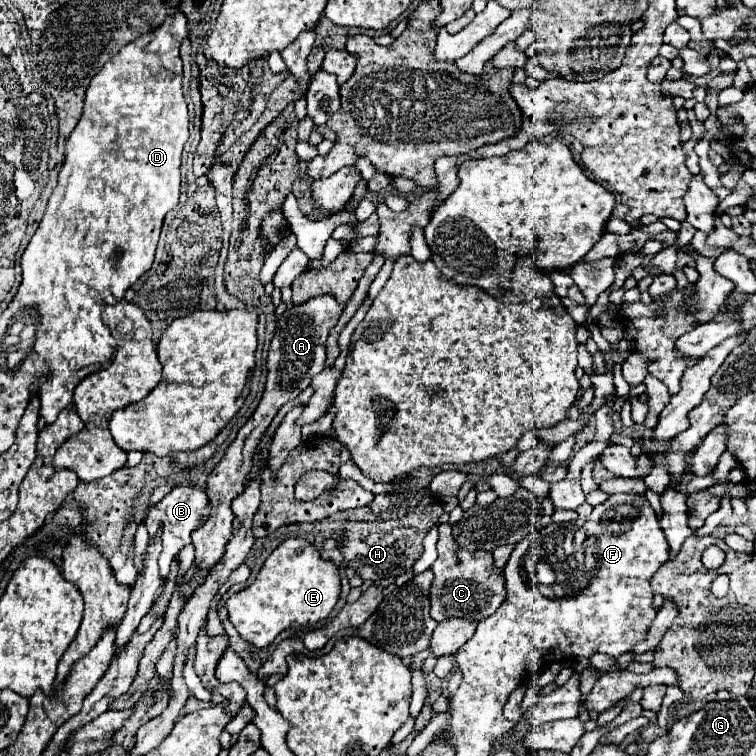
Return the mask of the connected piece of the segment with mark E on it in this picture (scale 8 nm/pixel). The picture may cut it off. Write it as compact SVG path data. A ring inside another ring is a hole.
M286 539L264 561L254 583L228 597L226 607L240 637L260 649L266 649L284 629L314 629L330 615L338 597L340 577L336 565L332 561L322 561L316 547L308 541Z

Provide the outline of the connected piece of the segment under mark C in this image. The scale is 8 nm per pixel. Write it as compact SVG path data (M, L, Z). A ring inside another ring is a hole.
M440 523L440 539L438 539L438 559L432 565L434 581L430 589L430 615L436 621L444 621L446 617L490 617L498 605L504 601L504 585L502 571L494 567L492 553L482 551L466 551L458 549L452 539L452 525Z

